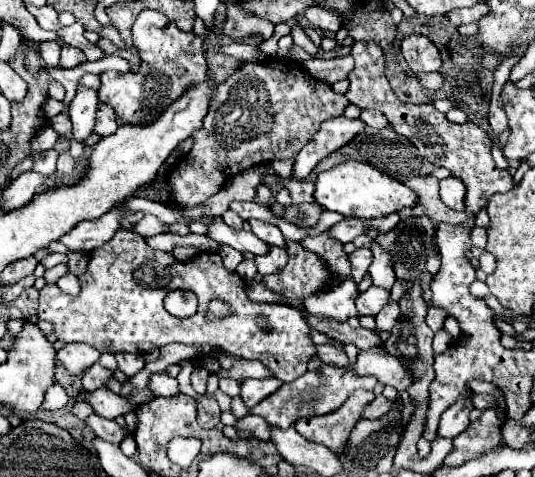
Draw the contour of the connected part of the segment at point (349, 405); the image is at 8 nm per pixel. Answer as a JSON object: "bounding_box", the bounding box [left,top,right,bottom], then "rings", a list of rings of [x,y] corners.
{"bounding_box":[295,391,375,455],"rings":[[[355,391],[341,409],[327,417],[307,417],[295,423],[295,429],[313,443],[321,443],[335,455],[343,453],[353,425],[361,417],[361,409],[375,399],[373,391]]]}

